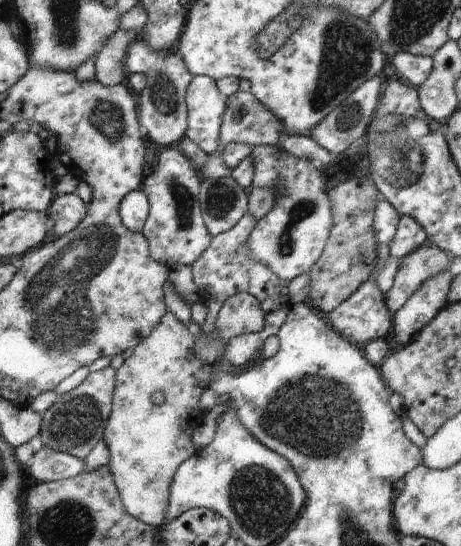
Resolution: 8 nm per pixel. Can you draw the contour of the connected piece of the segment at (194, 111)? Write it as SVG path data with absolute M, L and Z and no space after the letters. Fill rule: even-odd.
M204 75L193 76L185 94L185 101L188 111L185 137L208 154L212 145L218 142L223 114L226 111L215 80Z

